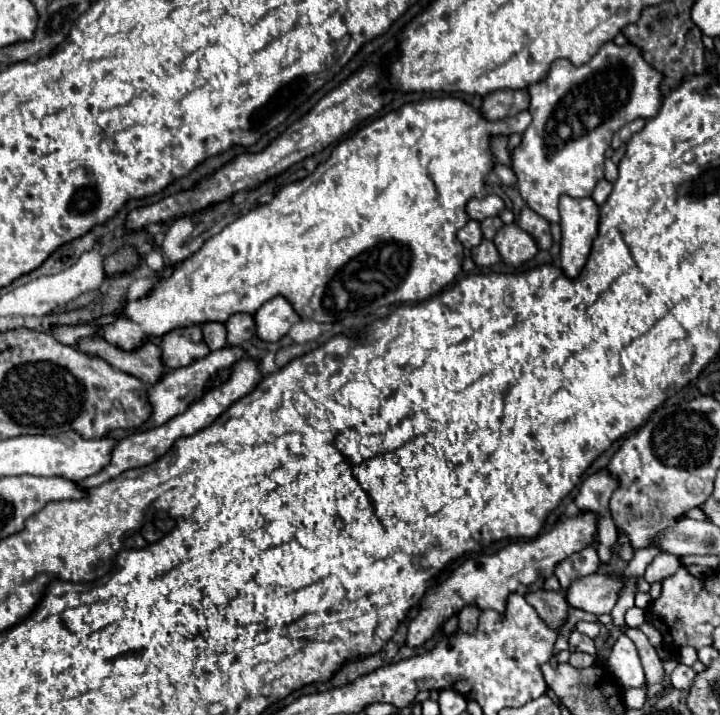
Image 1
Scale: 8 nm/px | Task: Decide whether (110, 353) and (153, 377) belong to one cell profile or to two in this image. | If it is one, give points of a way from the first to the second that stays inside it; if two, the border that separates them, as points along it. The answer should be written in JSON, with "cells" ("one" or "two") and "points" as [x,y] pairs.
{"cells":"one","points":[[133,360]]}

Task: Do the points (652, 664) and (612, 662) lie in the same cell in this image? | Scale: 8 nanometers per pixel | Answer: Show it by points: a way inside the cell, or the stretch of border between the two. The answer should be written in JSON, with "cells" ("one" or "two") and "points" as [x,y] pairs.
{"cells":"two","points":[[626,633],[627,637],[637,646],[645,672],[646,686]]}

